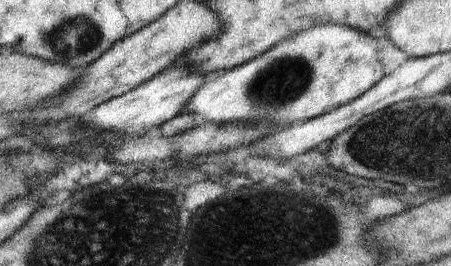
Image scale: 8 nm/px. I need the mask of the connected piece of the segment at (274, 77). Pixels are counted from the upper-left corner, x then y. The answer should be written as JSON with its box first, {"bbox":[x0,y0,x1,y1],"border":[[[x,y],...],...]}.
{"bbox":[185,24,383,127],"border":[[[321,24],[291,36],[263,55],[233,68],[222,77],[207,77],[185,111],[193,113],[198,119],[216,124],[261,122],[262,126],[271,124],[272,127],[285,127],[293,122],[304,122],[320,116],[359,97],[383,76],[383,66],[377,54],[376,35],[339,24]]]}

